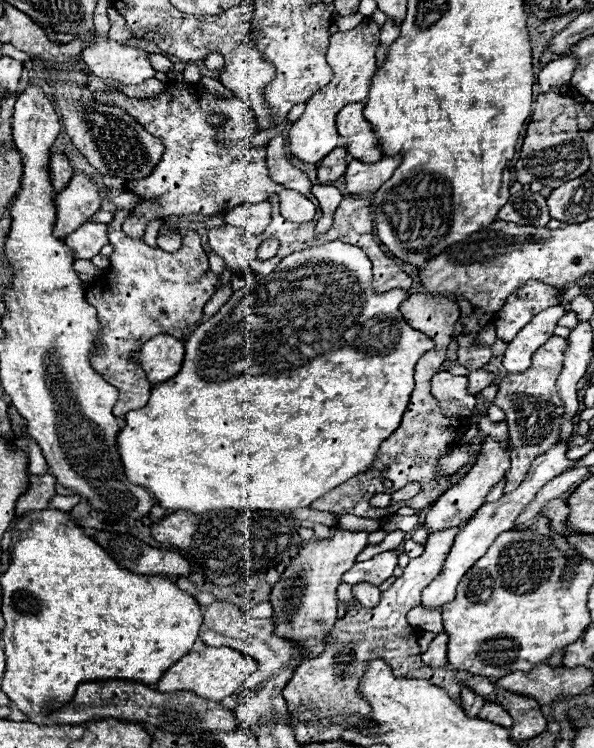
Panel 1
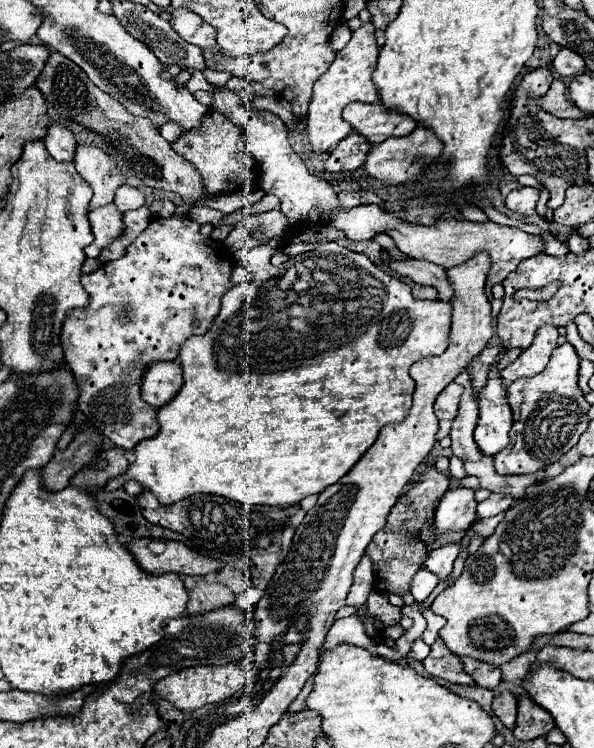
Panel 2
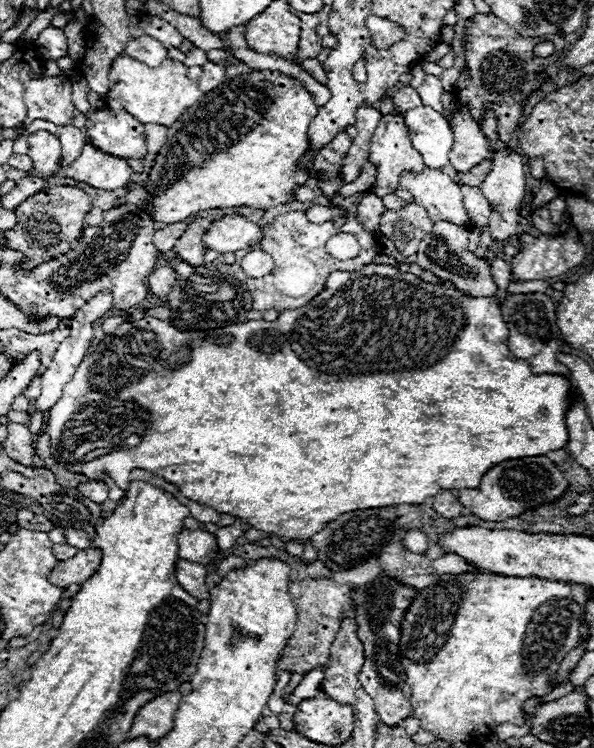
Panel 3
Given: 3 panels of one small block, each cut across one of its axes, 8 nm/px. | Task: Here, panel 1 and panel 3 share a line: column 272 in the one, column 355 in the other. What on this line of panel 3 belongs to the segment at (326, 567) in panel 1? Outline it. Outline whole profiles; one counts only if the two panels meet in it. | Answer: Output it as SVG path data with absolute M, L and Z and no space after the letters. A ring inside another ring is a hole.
M384 574L352 590L350 606L356 608L356 616L354 616L358 624L356 634L360 642L364 642L364 658L366 658L358 678L364 690L368 692L368 696L372 696L380 722L388 726L396 726L404 718L412 716L412 706L410 706L412 692L406 684L406 674L400 664L400 636L402 636L400 626L416 594L418 594L416 588L408 584L400 584L396 578L388 578Z

